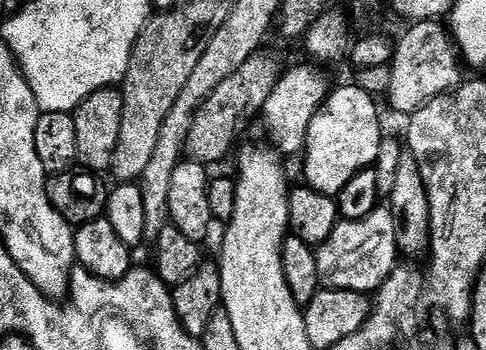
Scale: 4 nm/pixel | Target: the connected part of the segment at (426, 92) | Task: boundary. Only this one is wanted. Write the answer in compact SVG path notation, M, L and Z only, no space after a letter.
M437 19L426 20L411 23L408 28L410 29L399 44L397 42L393 51L390 66L396 71L396 75L392 79L388 93L388 99L395 110L404 116L413 115L418 108L432 102L432 98L453 92L464 80L460 53L445 23Z

